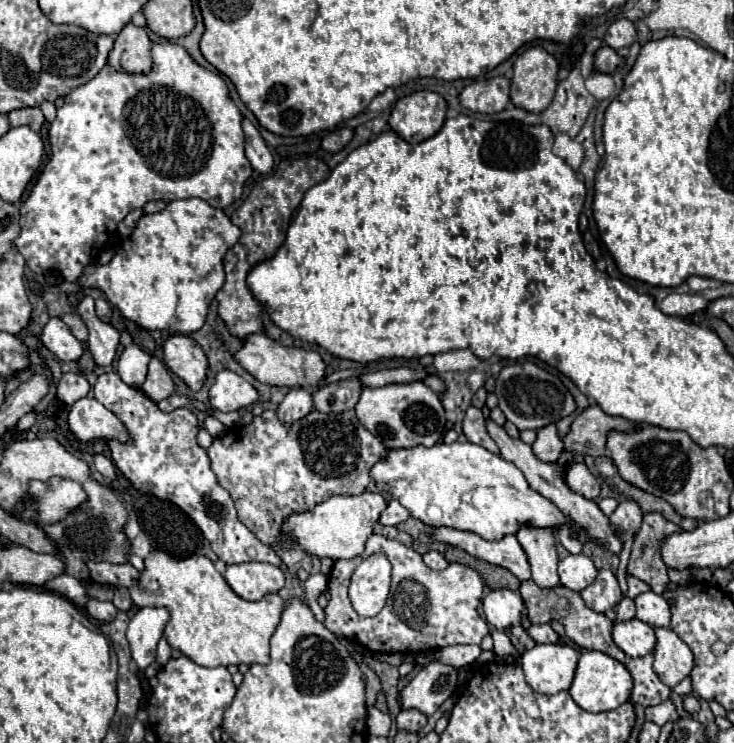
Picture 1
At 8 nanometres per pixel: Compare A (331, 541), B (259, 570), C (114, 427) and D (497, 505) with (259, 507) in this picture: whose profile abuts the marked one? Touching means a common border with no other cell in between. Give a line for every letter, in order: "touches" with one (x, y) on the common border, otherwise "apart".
A: touches (311, 509)
B: apart
C: apart
D: touches (374, 464)

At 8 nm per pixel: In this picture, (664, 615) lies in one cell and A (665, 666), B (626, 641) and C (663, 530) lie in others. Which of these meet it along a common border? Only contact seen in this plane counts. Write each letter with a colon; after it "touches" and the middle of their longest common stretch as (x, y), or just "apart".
A: touches (661, 626)
B: touches (644, 621)
C: touches (655, 593)

